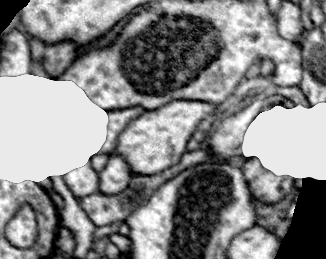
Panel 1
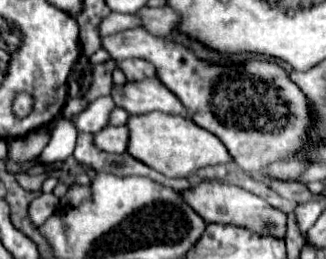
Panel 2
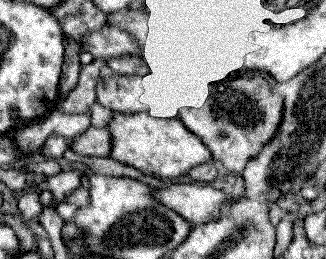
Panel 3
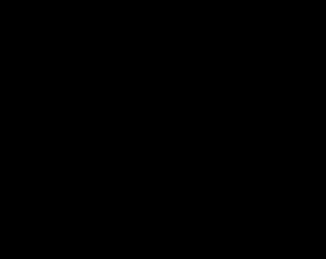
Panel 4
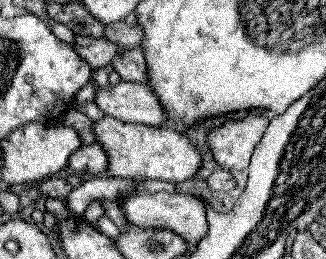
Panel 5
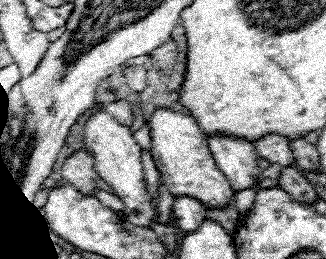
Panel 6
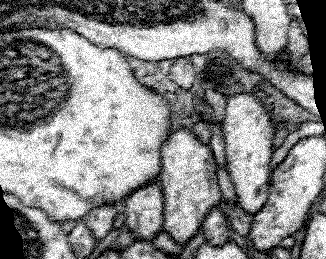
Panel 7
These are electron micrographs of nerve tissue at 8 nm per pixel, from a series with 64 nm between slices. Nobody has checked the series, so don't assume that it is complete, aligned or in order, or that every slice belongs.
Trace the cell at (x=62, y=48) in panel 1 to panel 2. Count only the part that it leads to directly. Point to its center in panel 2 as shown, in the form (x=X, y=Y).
(x=162, y=21)

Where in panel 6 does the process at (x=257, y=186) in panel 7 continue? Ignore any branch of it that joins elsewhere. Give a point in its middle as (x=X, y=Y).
(x=115, y=155)

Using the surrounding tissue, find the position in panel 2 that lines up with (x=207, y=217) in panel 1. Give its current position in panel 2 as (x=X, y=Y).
(x=149, y=235)

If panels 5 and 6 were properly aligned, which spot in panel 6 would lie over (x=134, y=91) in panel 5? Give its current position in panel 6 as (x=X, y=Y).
(x=242, y=146)

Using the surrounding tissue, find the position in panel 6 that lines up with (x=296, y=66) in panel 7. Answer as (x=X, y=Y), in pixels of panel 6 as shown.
(x=36, y=126)

